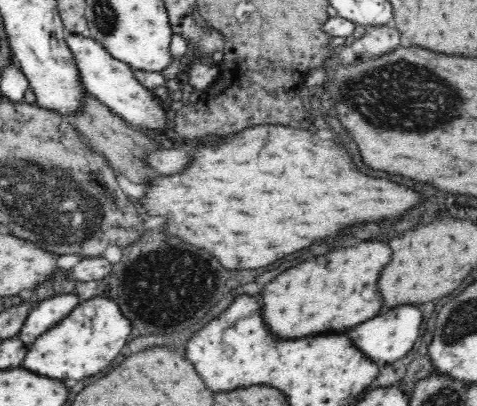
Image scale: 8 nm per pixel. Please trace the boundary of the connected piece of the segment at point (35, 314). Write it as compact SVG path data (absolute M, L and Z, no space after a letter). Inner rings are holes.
M75 294L54 295L49 300L43 300L25 320L25 326L21 328L21 340L29 346L37 340L37 336L41 336L47 328L55 326L57 322L61 322L66 318L73 308L79 305L79 298Z

